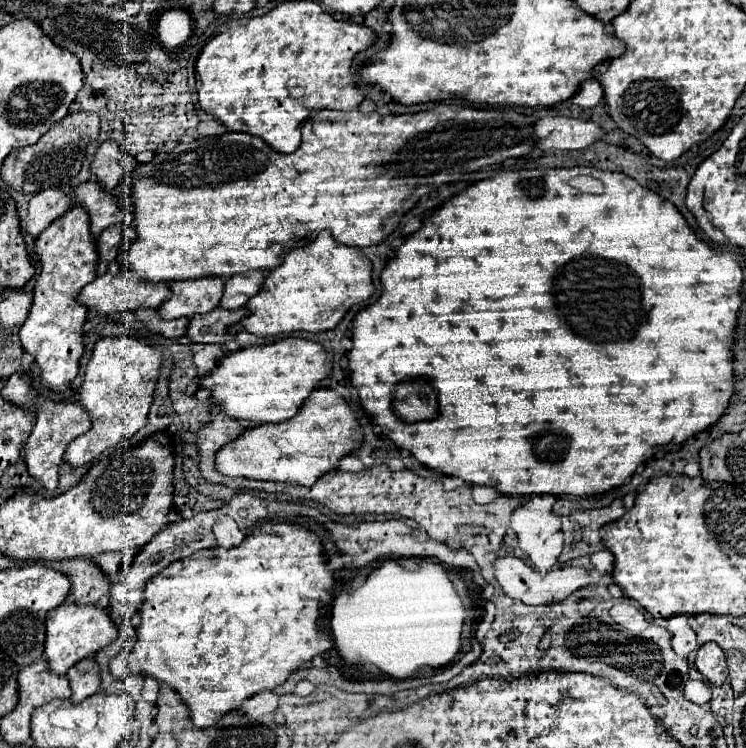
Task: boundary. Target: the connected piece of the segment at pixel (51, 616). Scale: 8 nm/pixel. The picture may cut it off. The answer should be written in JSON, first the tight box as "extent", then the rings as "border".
{"extent":[42,603,118,675],"border":[[[64,603],[58,609],[48,611],[46,615],[46,641],[44,641],[42,657],[52,673],[64,675],[80,659],[92,657],[94,653],[110,645],[116,639],[116,635],[118,635],[116,625],[112,623],[112,619],[104,609],[98,609],[94,605]]]}

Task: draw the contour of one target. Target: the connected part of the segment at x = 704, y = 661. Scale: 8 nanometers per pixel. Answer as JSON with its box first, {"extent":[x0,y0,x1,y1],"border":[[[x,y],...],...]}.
{"extent":[696,641,728,687],"border":[[[712,641],[704,643],[698,649],[698,653],[696,653],[696,667],[716,687],[720,687],[726,681],[726,677],[728,677],[724,651]]]}

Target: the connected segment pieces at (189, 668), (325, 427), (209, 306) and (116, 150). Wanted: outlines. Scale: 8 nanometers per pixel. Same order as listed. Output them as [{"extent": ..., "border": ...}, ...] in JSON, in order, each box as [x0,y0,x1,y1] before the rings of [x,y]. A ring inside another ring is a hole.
[{"extent":[110,523,334,729],"border":[[[266,523],[262,527],[246,535],[238,547],[202,549],[184,561],[170,563],[148,579],[144,603],[138,611],[140,625],[136,627],[134,647],[122,667],[116,667],[116,659],[110,665],[116,679],[142,675],[170,685],[180,693],[190,709],[192,723],[200,729],[212,727],[226,713],[236,711],[244,699],[282,685],[292,671],[332,647],[328,633],[324,635],[316,627],[320,607],[332,599],[334,585],[332,573],[324,567],[320,539],[312,531],[290,523]]]},{"extent":[216,389,362,485],"border":[[[314,389],[306,403],[288,421],[250,427],[216,451],[216,471],[226,477],[312,485],[320,475],[334,471],[338,459],[358,449],[362,429],[354,411],[332,389]]]},{"extent":[158,277,224,319],"border":[[[202,277],[188,281],[174,281],[170,285],[170,299],[158,307],[162,319],[192,317],[196,313],[208,313],[218,307],[224,291],[222,277]]]},{"extent":[90,141,138,191],"border":[[[104,141],[94,155],[94,161],[90,165],[92,181],[100,183],[102,189],[112,191],[120,185],[120,181],[130,179],[130,171],[138,165],[134,157],[128,153],[122,153],[120,147],[114,141]]]}]

